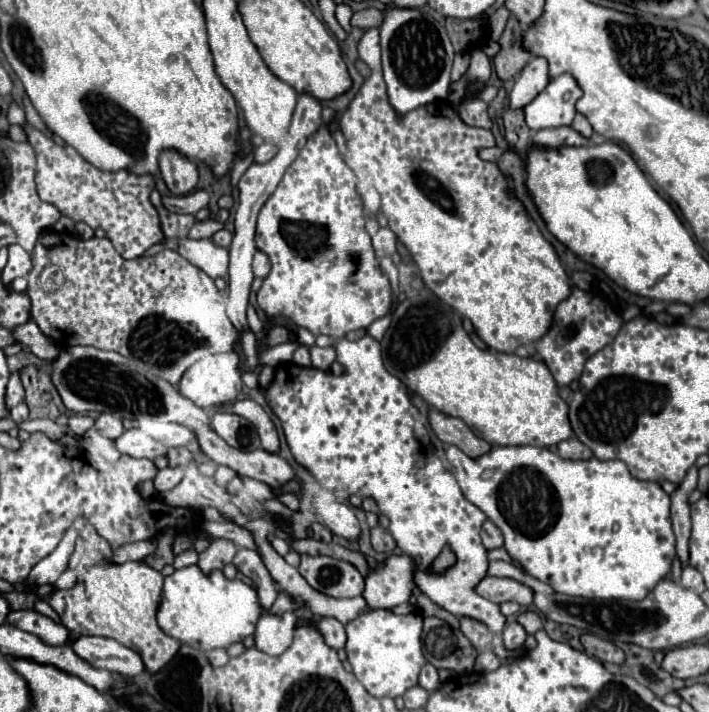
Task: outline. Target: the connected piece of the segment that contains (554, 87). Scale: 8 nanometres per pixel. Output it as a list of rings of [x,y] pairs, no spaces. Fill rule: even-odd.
[[[561,74],[549,80],[549,86],[525,106],[525,120],[531,130],[569,126],[577,114],[575,102],[581,98],[581,90],[571,74]]]

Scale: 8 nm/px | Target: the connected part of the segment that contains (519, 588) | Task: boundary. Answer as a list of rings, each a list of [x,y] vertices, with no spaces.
[[[487,576],[483,578],[477,586],[475,592],[495,604],[503,604],[503,602],[517,602],[521,606],[531,606],[533,594],[531,590],[527,590],[527,586],[511,580],[511,578],[495,578],[495,576]]]

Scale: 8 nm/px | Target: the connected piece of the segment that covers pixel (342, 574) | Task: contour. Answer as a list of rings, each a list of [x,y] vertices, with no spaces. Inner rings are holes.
[[[301,556],[299,572],[307,582],[329,596],[353,598],[363,592],[363,576],[359,570],[343,560],[329,556]]]

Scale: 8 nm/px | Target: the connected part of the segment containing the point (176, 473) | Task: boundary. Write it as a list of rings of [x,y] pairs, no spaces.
[[[165,468],[157,472],[157,476],[153,478],[153,484],[157,492],[165,492],[175,488],[181,482],[181,478],[183,478],[183,468]]]

